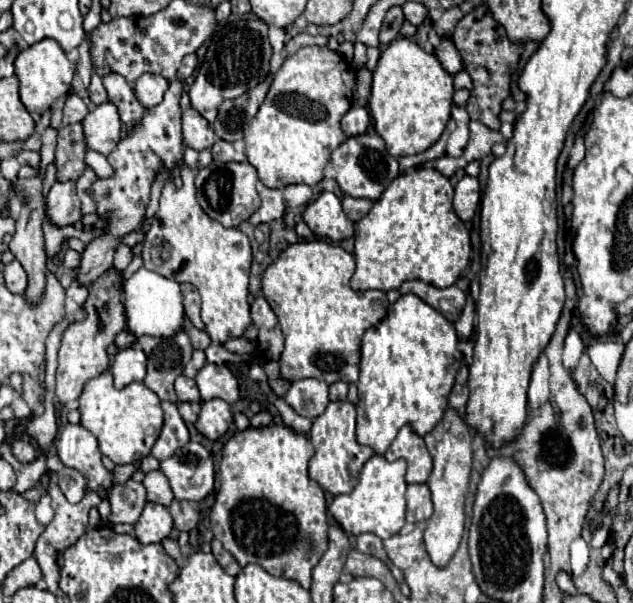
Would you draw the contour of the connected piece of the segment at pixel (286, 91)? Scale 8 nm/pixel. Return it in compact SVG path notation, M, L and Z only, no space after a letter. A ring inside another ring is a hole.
M302 47L290 55L280 71L274 75L272 87L260 105L260 111L244 131L246 157L250 165L256 167L260 181L266 187L282 189L284 185L304 183L316 185L324 177L324 165L328 163L332 151L348 139L340 129L342 115L353 105L353 89L356 85L356 74L351 66L336 51L328 47Z

